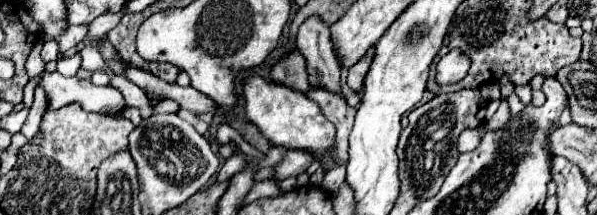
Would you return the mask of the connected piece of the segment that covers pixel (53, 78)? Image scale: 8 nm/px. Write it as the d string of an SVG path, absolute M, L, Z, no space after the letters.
M42 71L38 75L38 85L44 89L48 97L48 109L54 111L60 109L68 103L80 103L86 111L96 111L96 113L118 113L120 109L126 107L124 97L118 89L106 85L98 87L92 85L88 79L76 79L76 77L64 77L60 73L50 73Z

